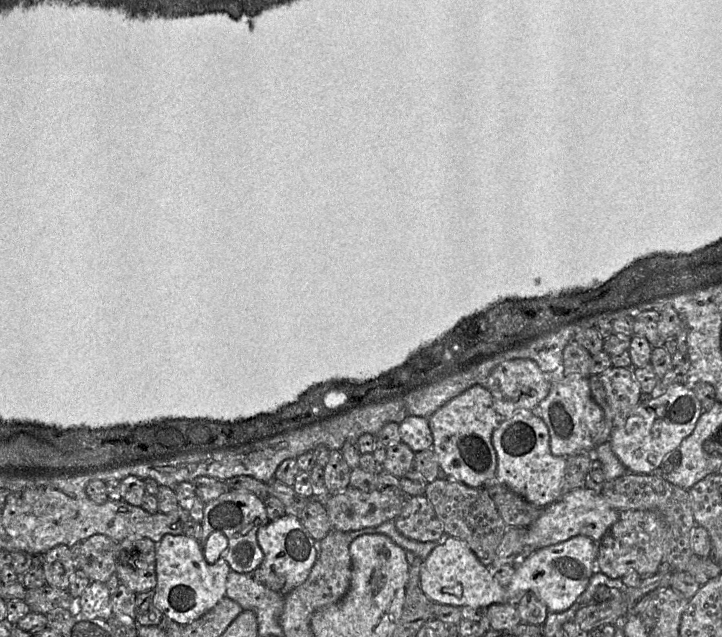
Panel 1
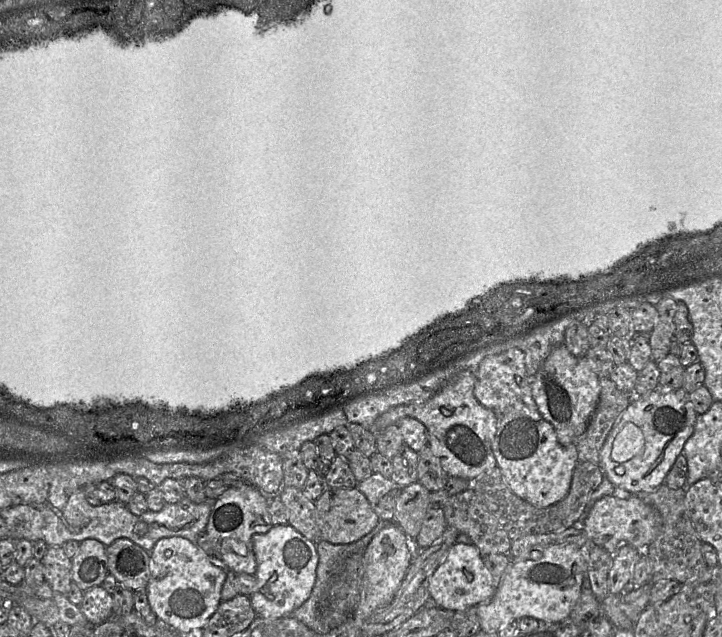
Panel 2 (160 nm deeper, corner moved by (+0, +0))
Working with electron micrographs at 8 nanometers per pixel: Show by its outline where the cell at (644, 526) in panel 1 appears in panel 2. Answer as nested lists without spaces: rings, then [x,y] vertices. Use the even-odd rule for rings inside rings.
[[[622,545],[617,550],[608,575],[608,594],[622,596],[622,590],[631,582],[634,566],[642,554],[643,551],[630,545]]]

